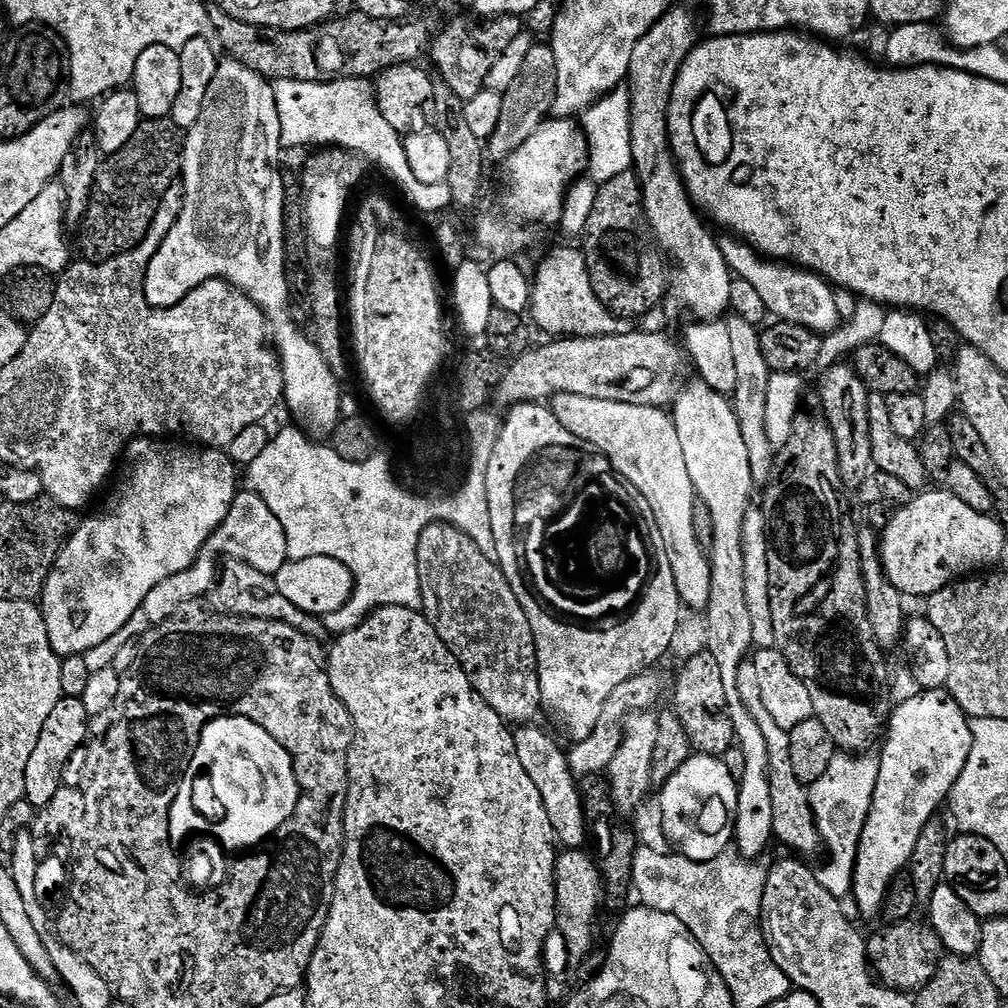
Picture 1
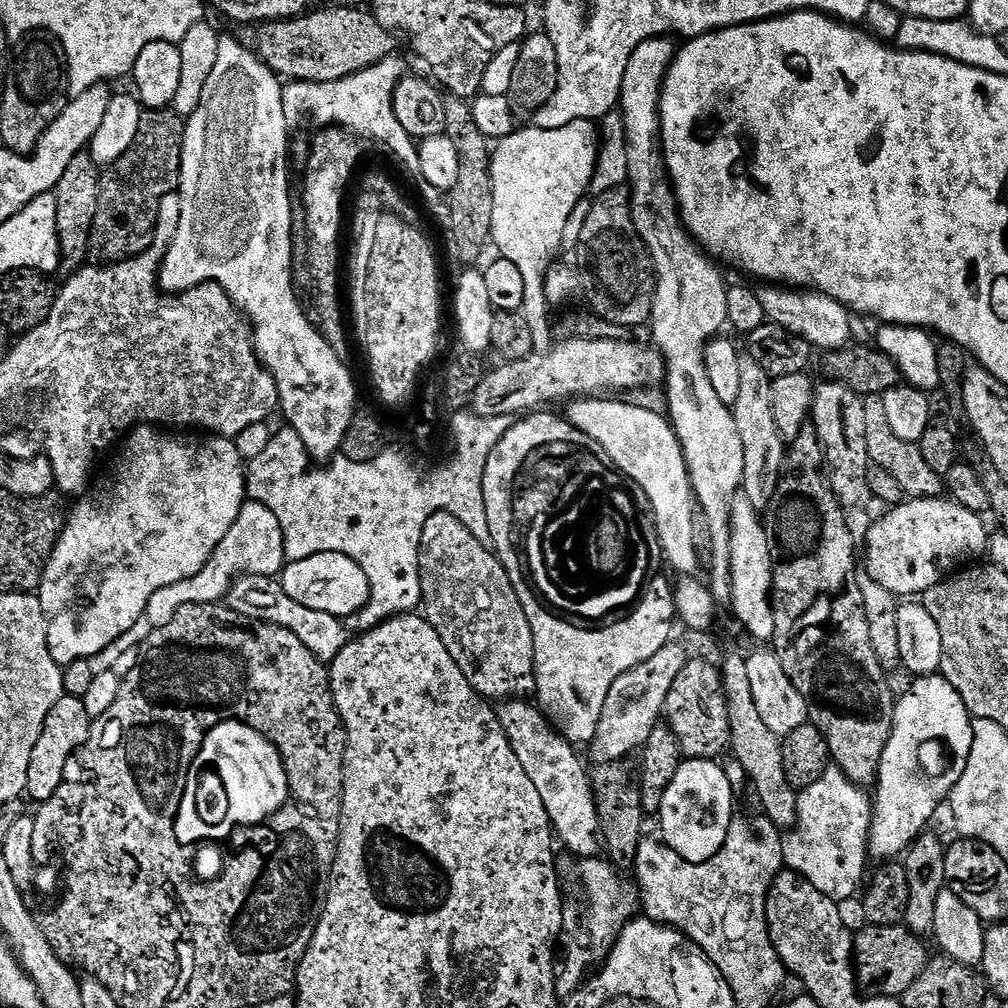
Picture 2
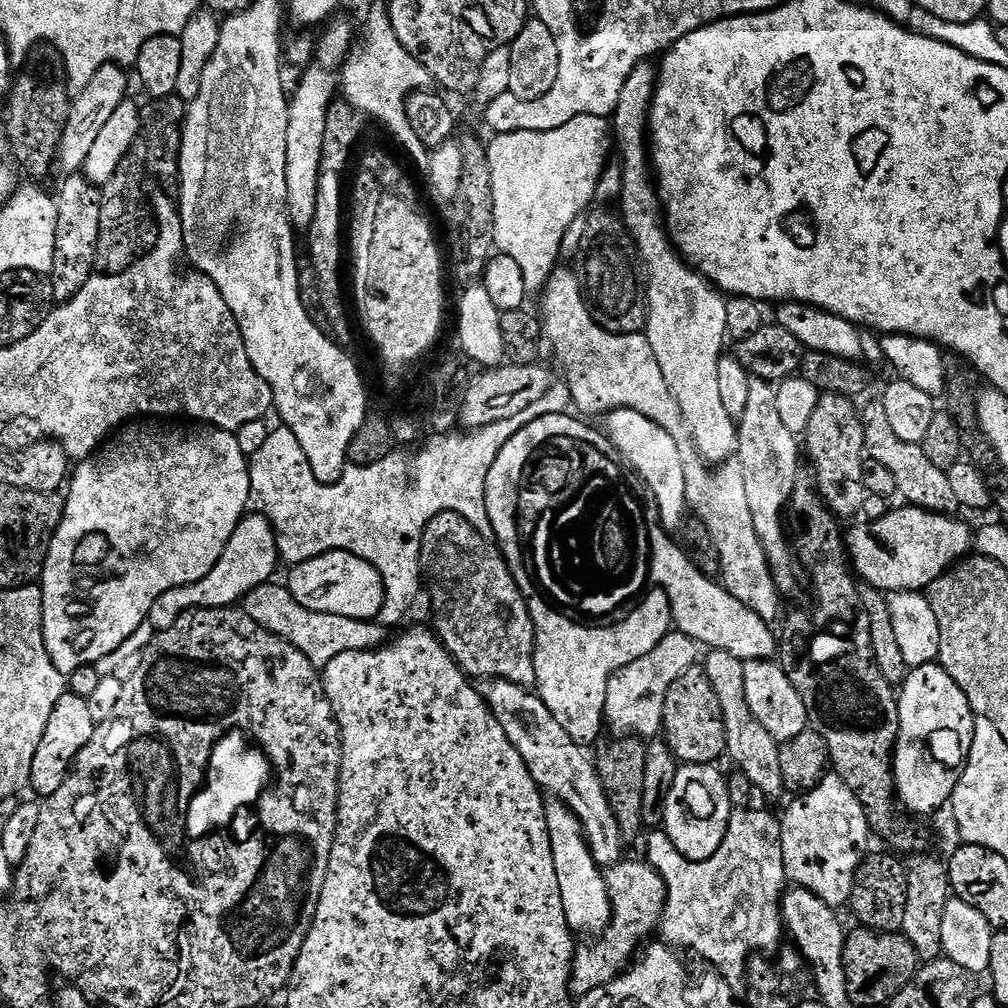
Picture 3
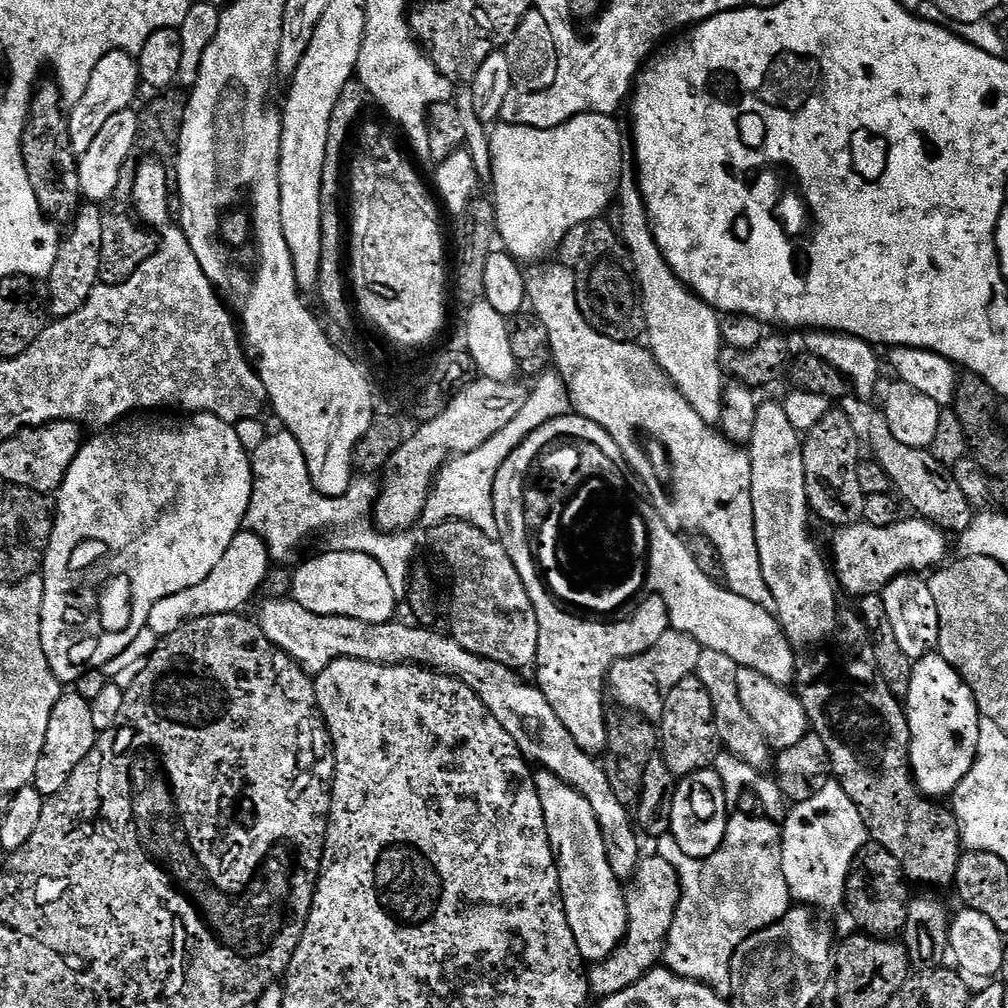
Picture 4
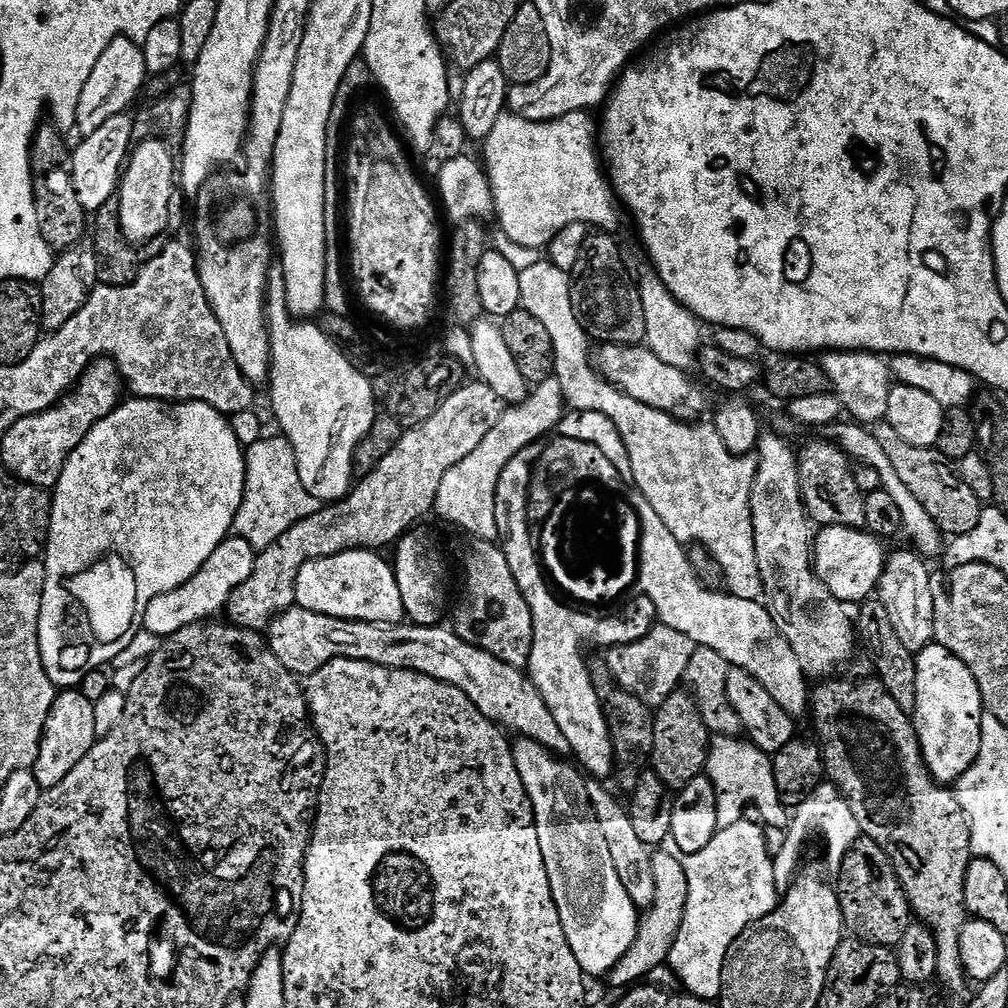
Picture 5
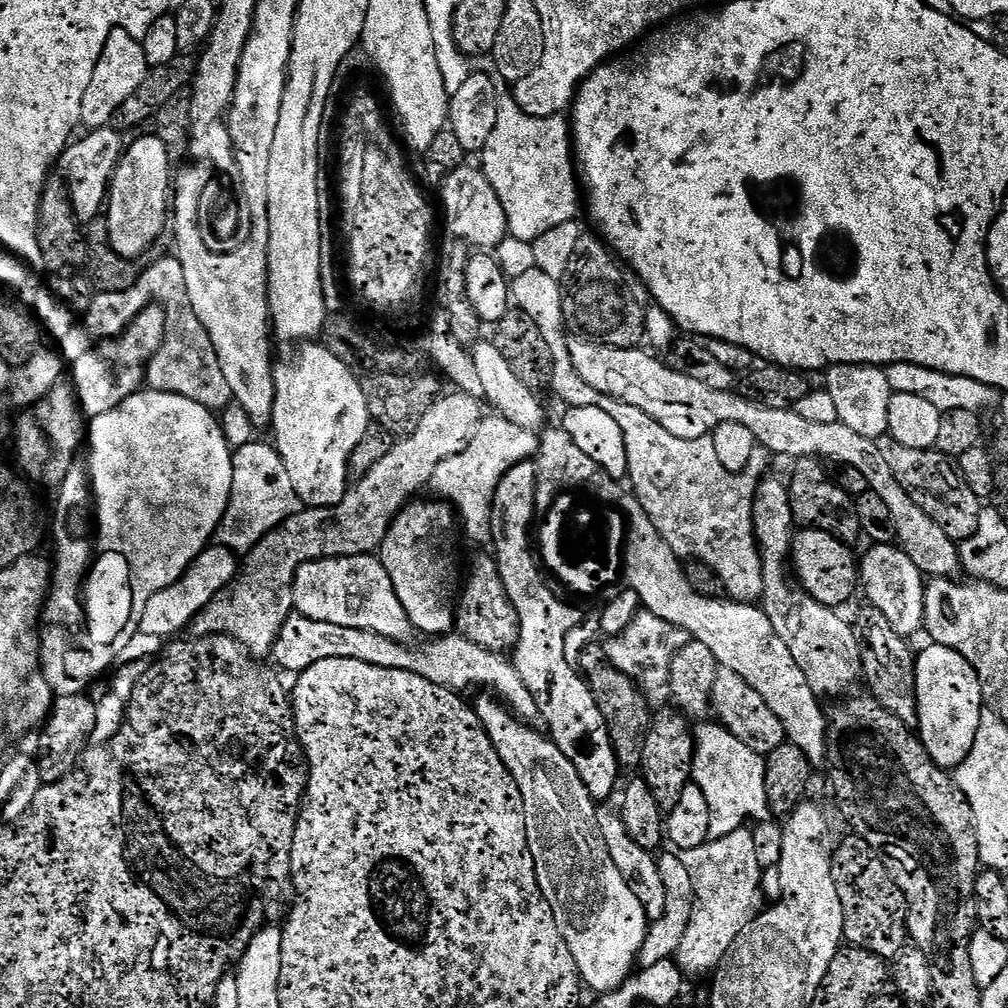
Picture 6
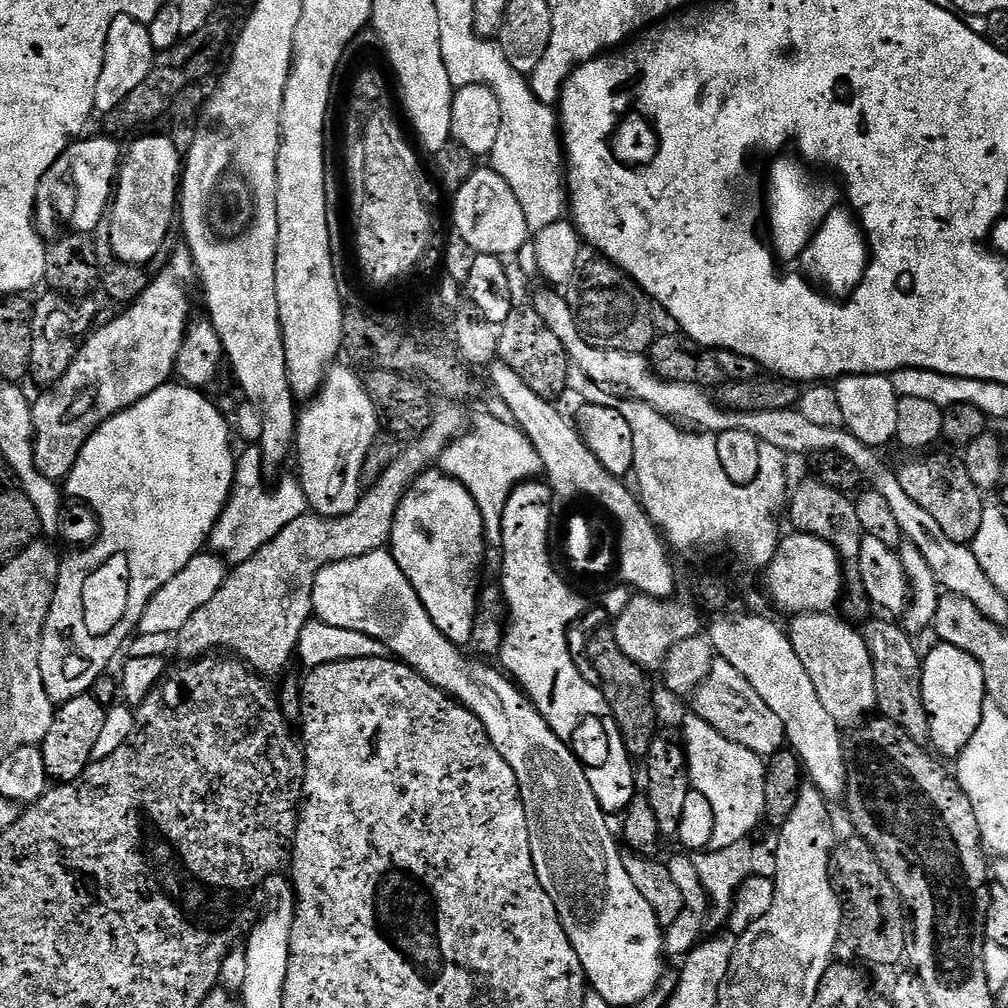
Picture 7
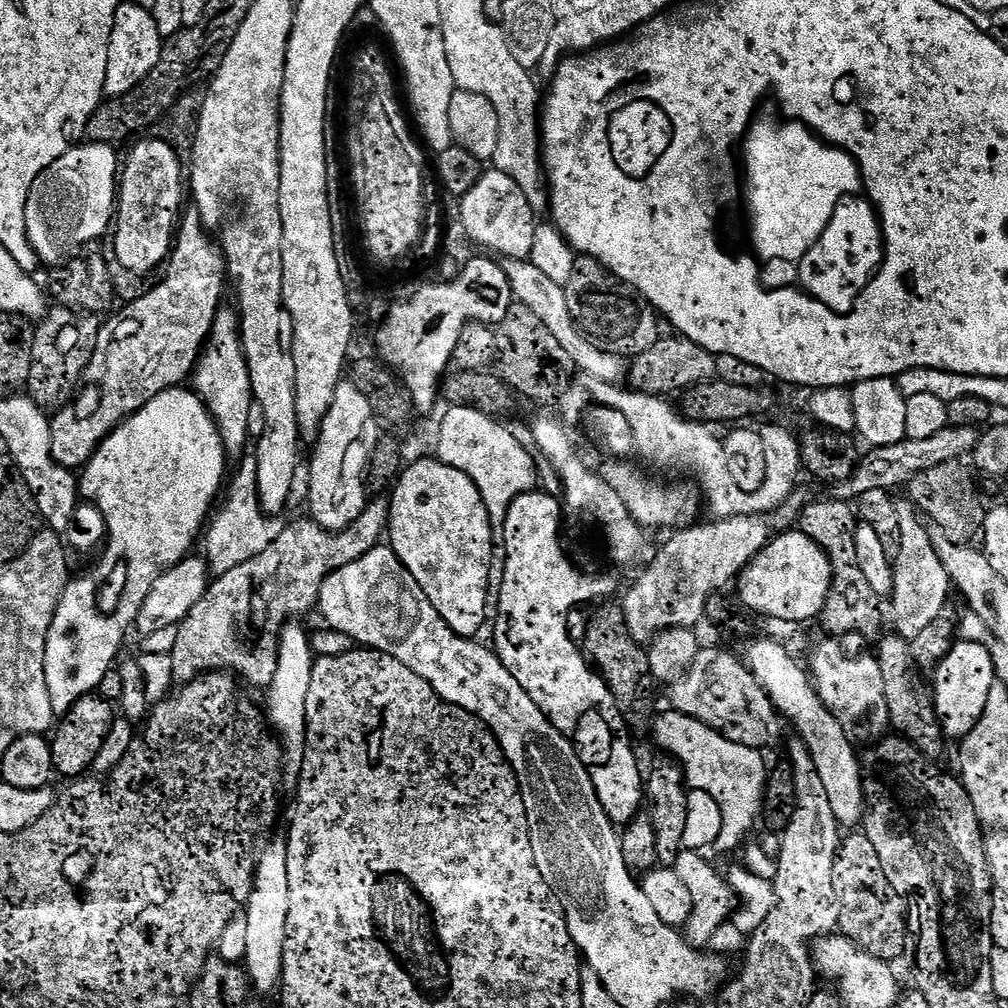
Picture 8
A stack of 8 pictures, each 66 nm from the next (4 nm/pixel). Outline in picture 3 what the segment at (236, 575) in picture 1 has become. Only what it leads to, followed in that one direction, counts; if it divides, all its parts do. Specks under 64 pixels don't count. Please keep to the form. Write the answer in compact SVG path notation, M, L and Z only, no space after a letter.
M269 582L250 590L243 598L242 611L258 626L265 628L270 634L282 638L293 644L303 656L318 670L326 665L338 654L347 652L370 652L385 643L385 625L370 620L355 620L342 618L338 614L322 614L314 610L306 610L306 606L299 604L283 583Z

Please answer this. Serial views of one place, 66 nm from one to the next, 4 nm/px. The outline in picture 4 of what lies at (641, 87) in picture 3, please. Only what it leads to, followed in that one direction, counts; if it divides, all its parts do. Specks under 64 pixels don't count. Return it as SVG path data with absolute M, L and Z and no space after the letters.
M624 170L620 176L618 208L619 206L618 236L623 247L624 244L628 247L628 256L632 259L631 267L634 269L640 303L644 306L647 347L651 349L658 366L668 376L673 389L684 395L684 401L695 410L698 418L702 418L707 424L719 425L726 383L719 364L722 349L721 317L716 309L695 296L664 261L664 255L652 236L648 211L635 171Z

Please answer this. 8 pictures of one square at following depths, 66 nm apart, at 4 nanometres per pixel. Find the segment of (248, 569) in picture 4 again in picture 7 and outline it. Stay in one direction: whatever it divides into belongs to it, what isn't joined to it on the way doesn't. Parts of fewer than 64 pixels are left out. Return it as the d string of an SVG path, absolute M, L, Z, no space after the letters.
M204 550L200 555L190 558L190 562L186 562L186 566L182 566L182 570L178 570L178 574L174 574L174 578L166 582L166 586L153 594L146 610L142 610L139 635L180 632L182 626L190 622L190 614L194 614L194 610L202 610L202 606L206 606L206 602L210 602L210 598L218 594L228 573L225 561L211 551Z

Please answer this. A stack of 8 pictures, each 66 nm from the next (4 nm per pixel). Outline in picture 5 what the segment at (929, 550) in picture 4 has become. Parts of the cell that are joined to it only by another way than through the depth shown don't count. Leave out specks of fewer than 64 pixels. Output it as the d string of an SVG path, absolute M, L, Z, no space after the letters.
M846 526L821 527L814 536L814 563L822 583L846 606L856 606L877 591L883 574L885 541L867 530Z

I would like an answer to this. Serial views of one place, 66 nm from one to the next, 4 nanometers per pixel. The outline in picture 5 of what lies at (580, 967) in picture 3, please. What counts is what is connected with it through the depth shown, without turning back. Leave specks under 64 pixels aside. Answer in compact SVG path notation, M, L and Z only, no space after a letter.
M657 851L652 858L656 897L652 900L647 911L643 913L640 932L636 935L634 946L621 958L618 966L610 973L610 981L612 980L612 984L616 988L631 989L648 978L652 970L663 965L668 959L672 943L676 941L680 923L684 921L684 907L688 901L688 879L683 866L680 865L679 859L675 855L672 857L668 852L659 852Z

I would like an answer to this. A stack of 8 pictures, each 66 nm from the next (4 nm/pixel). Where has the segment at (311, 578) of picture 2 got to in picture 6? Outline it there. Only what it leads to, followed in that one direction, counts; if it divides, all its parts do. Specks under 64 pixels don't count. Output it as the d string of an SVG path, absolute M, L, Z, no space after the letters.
M369 554L366 556L335 556L329 560L317 560L311 569L311 572L313 571L312 581L309 582L305 592L303 589L302 599L298 604L299 611L314 622L330 622L330 626L350 626L354 630L370 630L391 640L407 641L408 635L412 632L412 620L408 617L408 608L404 605L399 590L396 589L397 581L390 568L390 573L388 573L387 566L382 561L375 560L376 558L375 555Z

